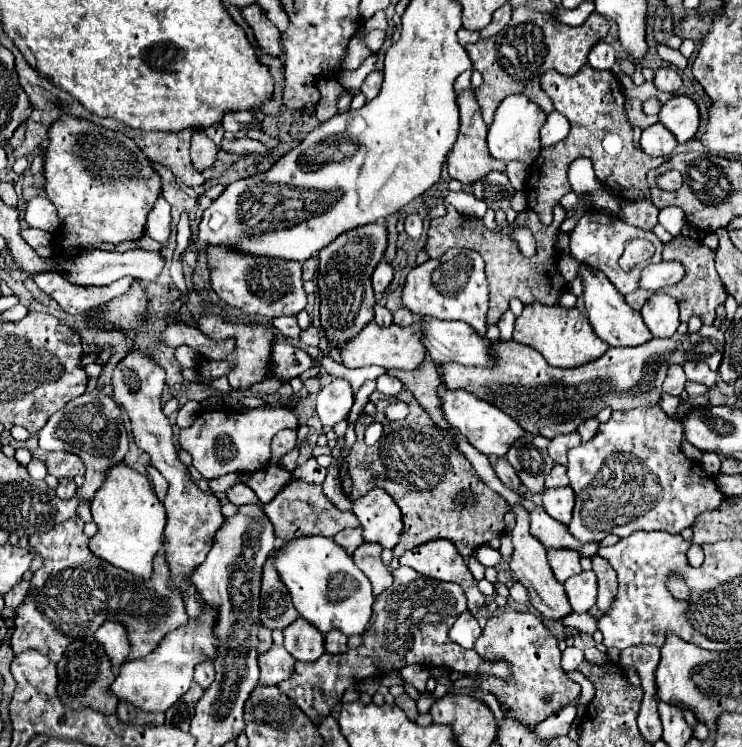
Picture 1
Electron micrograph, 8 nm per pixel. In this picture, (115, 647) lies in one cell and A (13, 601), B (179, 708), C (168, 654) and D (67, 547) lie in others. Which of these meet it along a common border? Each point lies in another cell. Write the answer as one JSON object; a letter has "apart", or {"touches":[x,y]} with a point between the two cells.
{"A":"apart","B":"apart","C":{"touches":[122,663]},"D":{"touches":[122,625]}}

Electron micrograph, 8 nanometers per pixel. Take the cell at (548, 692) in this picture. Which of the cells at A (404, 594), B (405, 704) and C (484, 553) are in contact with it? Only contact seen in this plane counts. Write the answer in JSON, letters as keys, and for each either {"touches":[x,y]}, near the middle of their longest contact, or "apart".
{"A":{"touches":[492,674]},"B":"apart","C":"apart"}

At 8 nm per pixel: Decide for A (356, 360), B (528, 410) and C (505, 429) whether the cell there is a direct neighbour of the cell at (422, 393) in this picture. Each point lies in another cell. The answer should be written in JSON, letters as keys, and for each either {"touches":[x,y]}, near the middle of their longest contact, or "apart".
{"A":{"touches":[409,370]},"B":{"touches":[441,373]},"C":{"touches":[441,409]}}

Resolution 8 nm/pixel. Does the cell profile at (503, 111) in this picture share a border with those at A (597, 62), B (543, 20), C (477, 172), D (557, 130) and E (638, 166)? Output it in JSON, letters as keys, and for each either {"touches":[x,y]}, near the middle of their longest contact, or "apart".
{"A":"apart","B":{"touches":[517,93]},"C":{"touches":[488,148]},"D":{"touches":[540,130]},"E":{"touches":[537,157]}}

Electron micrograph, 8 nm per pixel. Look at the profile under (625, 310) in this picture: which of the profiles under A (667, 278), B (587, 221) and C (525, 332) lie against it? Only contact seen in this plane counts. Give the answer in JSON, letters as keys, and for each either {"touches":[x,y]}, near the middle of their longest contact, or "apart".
{"A":"apart","B":{"touches":[604,275]},"C":{"touches":[594,331]}}

